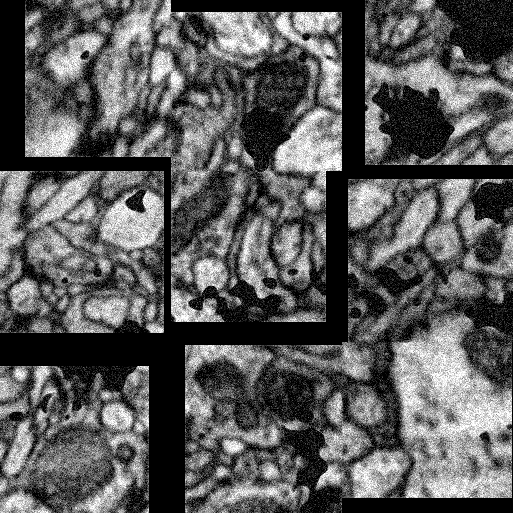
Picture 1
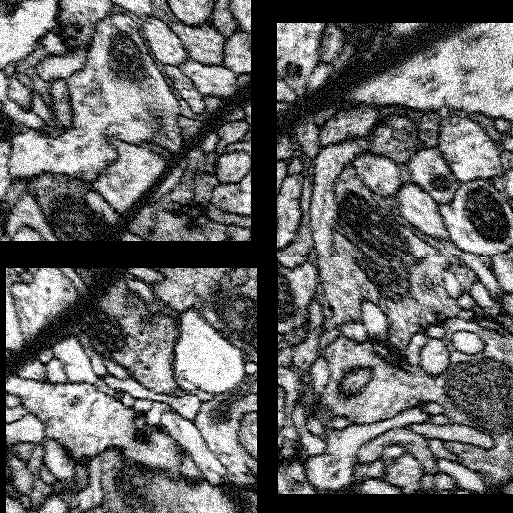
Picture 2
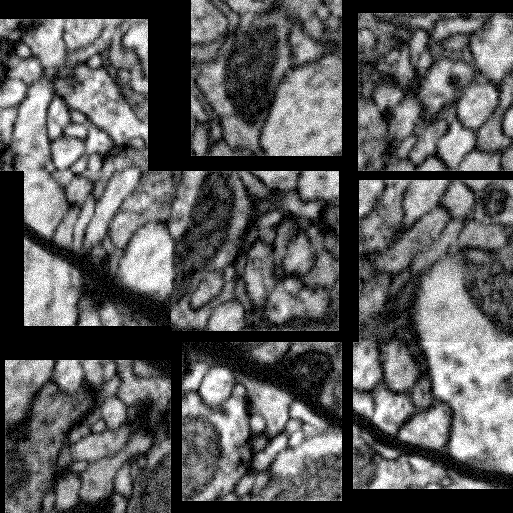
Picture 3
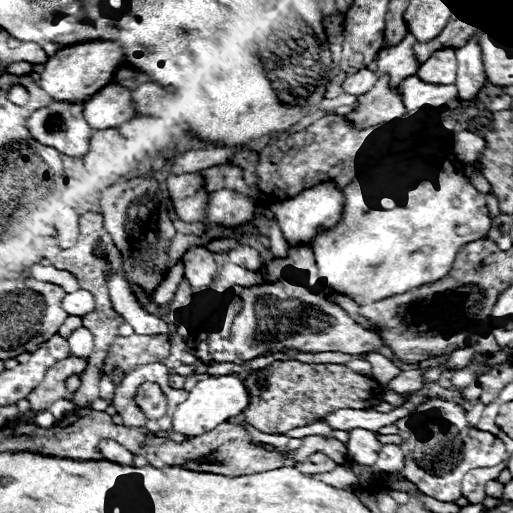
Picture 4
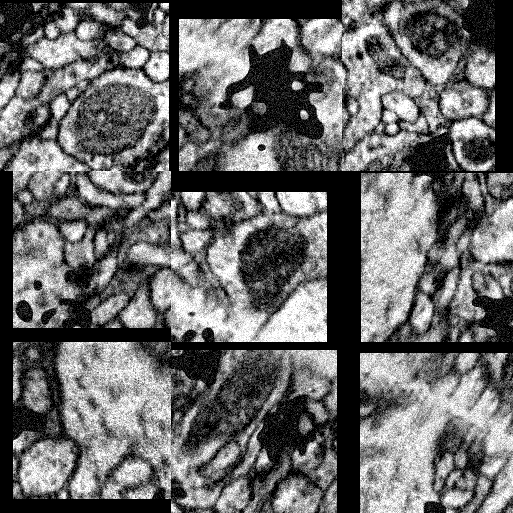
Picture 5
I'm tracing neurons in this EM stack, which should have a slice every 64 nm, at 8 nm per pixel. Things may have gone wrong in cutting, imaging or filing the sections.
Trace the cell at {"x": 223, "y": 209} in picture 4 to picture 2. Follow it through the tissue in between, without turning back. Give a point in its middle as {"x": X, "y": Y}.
{"x": 229, "y": 167}

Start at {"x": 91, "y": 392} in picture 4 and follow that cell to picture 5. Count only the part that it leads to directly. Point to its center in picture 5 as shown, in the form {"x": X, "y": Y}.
{"x": 375, "y": 63}

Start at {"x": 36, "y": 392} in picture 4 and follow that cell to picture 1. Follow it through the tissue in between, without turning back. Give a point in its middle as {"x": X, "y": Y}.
{"x": 2, "y": 389}

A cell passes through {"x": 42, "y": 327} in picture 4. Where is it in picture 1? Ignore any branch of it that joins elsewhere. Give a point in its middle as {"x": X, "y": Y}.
{"x": 74, "y": 472}

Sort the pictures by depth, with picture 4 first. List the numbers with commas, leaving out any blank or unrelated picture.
4, 5, 3, 1, 2

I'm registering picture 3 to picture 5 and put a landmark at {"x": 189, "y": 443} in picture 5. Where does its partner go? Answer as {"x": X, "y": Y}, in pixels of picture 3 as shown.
{"x": 171, "y": 280}

